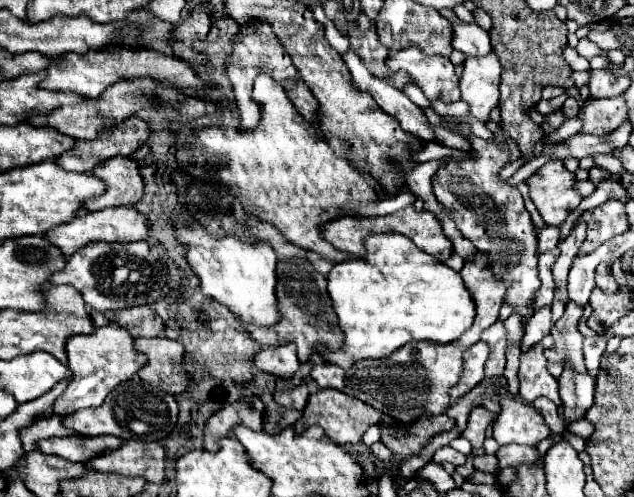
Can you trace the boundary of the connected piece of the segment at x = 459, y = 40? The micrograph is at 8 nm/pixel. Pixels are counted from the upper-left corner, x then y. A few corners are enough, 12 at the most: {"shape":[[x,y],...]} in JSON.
{"shape":[[452,23],[452,49],[486,55],[488,33],[476,23]]}

